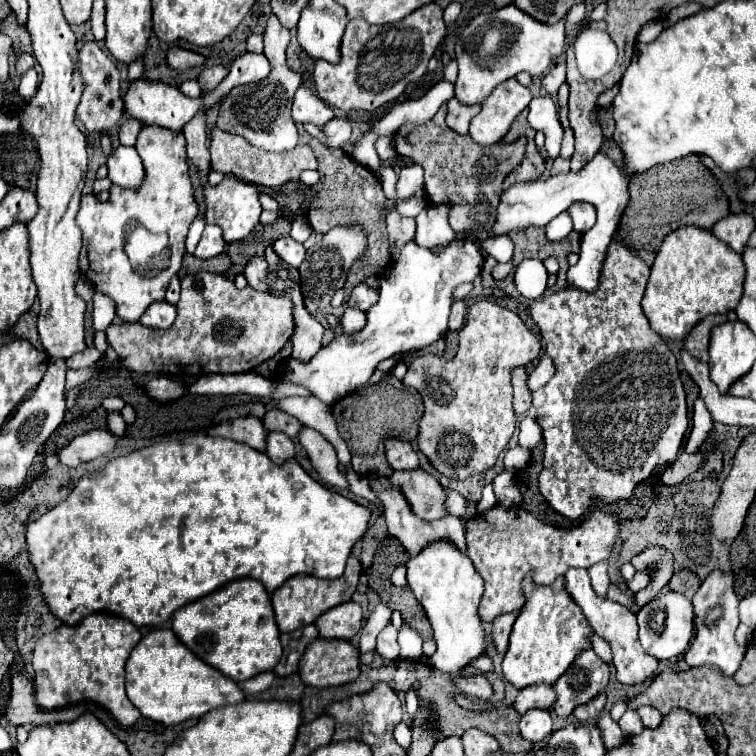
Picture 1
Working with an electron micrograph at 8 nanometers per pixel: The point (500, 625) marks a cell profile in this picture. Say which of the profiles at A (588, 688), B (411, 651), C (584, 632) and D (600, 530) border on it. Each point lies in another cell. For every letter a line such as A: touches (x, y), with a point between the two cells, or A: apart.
A: apart
B: apart
C: touches (511, 631)
D: touches (505, 613)

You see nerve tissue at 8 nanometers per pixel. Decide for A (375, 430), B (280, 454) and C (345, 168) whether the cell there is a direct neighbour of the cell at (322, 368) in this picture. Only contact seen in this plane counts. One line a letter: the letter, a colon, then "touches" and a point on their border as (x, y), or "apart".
A: touches (346, 395)
B: apart
C: touches (387, 269)

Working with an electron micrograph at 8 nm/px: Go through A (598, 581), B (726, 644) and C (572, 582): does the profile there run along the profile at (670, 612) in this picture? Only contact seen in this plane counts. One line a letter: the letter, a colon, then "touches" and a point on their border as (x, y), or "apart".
A: apart
B: touches (693, 612)
C: touches (640, 642)

